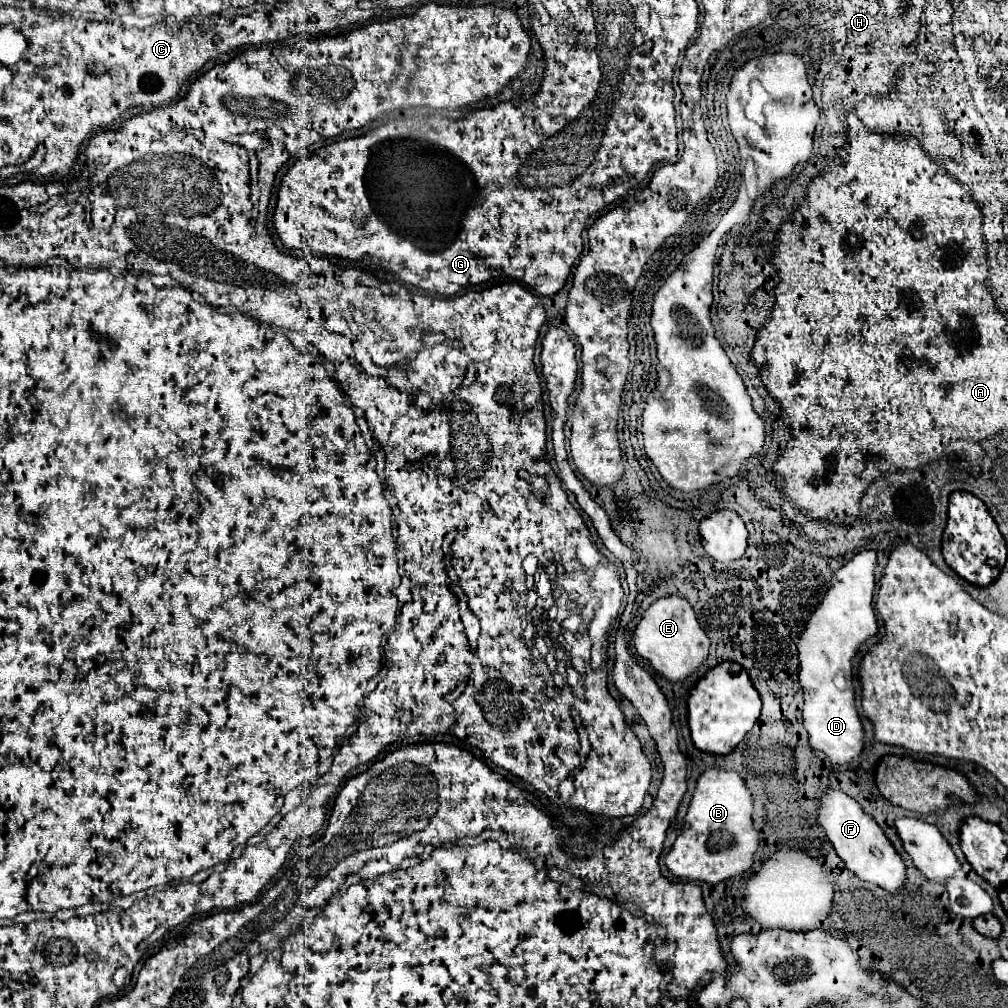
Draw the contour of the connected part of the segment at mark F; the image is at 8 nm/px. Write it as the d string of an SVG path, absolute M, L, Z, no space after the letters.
M820 789L818 793L818 813L816 825L824 829L826 839L832 843L838 857L844 865L858 875L862 881L870 881L886 889L888 893L896 893L906 881L906 865L902 857L896 853L892 843L886 839L884 831L878 823L862 811L862 807L838 789Z

